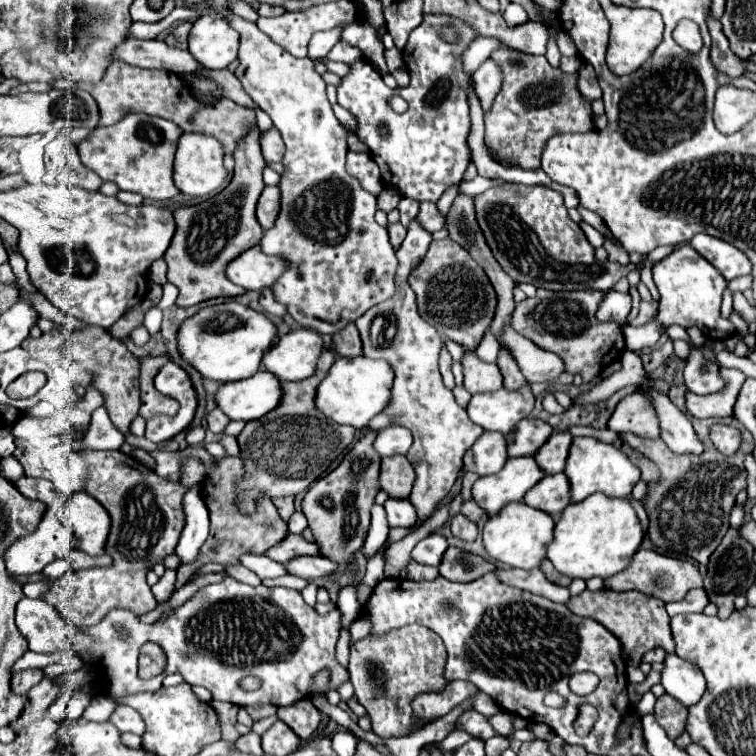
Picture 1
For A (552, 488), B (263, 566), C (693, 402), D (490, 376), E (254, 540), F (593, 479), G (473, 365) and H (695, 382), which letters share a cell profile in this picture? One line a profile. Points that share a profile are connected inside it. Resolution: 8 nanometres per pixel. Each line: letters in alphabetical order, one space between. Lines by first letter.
A
B
C
D G
E
F
H

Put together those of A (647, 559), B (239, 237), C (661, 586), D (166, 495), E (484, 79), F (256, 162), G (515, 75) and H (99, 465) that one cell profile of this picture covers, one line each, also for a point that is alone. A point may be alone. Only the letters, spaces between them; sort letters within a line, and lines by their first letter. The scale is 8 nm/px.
A C
B F
D H
E
G

